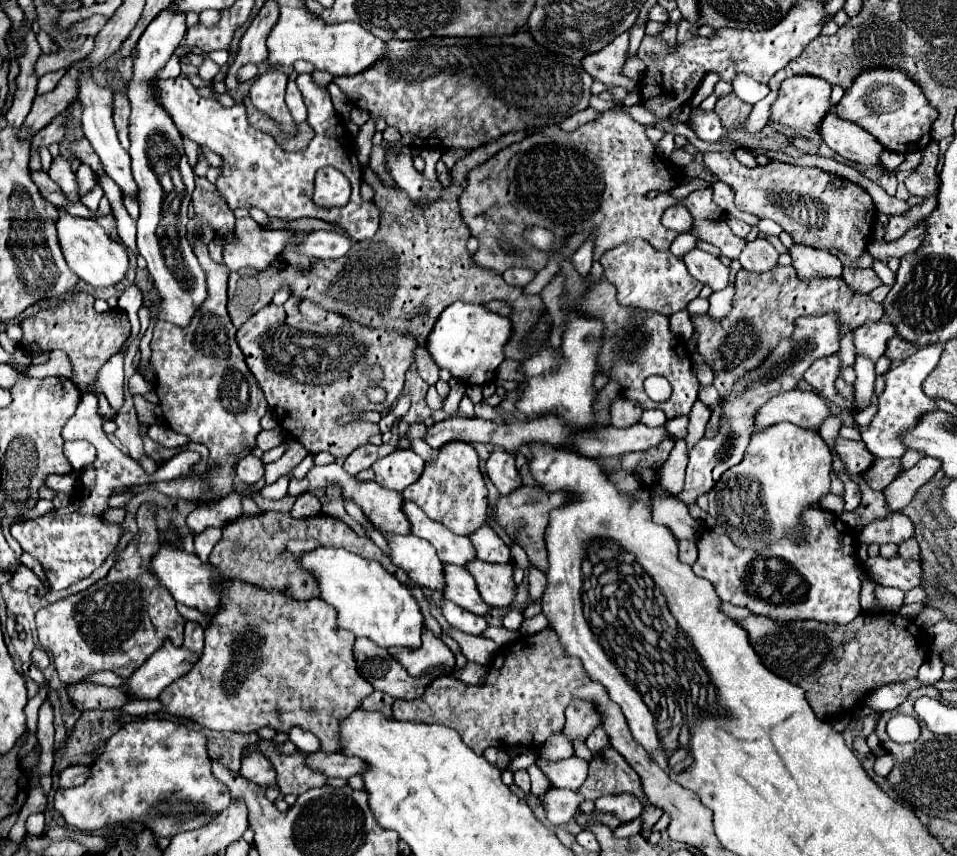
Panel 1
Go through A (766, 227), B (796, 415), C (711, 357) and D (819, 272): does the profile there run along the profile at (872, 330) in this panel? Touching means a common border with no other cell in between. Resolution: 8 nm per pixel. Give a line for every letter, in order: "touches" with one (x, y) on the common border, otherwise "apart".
A: apart
B: apart
C: touches (868, 322)
D: apart

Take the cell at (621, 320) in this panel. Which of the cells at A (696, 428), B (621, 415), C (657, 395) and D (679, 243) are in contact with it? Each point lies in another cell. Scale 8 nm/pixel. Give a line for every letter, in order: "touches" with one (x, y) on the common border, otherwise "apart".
A: touches (693, 405)
B: touches (632, 401)
C: touches (647, 393)
D: apart

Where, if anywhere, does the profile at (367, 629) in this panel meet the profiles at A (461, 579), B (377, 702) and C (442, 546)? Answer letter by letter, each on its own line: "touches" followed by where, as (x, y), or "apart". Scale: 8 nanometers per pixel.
A: apart
B: apart
C: apart

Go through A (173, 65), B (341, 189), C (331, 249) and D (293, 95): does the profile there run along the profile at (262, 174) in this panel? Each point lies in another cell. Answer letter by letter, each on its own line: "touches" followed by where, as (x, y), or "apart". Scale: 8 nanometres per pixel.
A: touches (169, 77)
B: touches (313, 188)
C: touches (351, 236)
D: touches (302, 99)

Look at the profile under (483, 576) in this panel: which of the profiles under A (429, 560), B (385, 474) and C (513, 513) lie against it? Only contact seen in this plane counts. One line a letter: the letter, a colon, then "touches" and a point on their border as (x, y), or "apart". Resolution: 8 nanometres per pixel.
A: apart
B: apart
C: apart

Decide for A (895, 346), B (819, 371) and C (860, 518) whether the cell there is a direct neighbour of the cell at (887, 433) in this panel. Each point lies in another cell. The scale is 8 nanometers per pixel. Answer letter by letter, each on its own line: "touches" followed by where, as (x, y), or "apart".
A: touches (907, 357)
B: apart
C: apart

